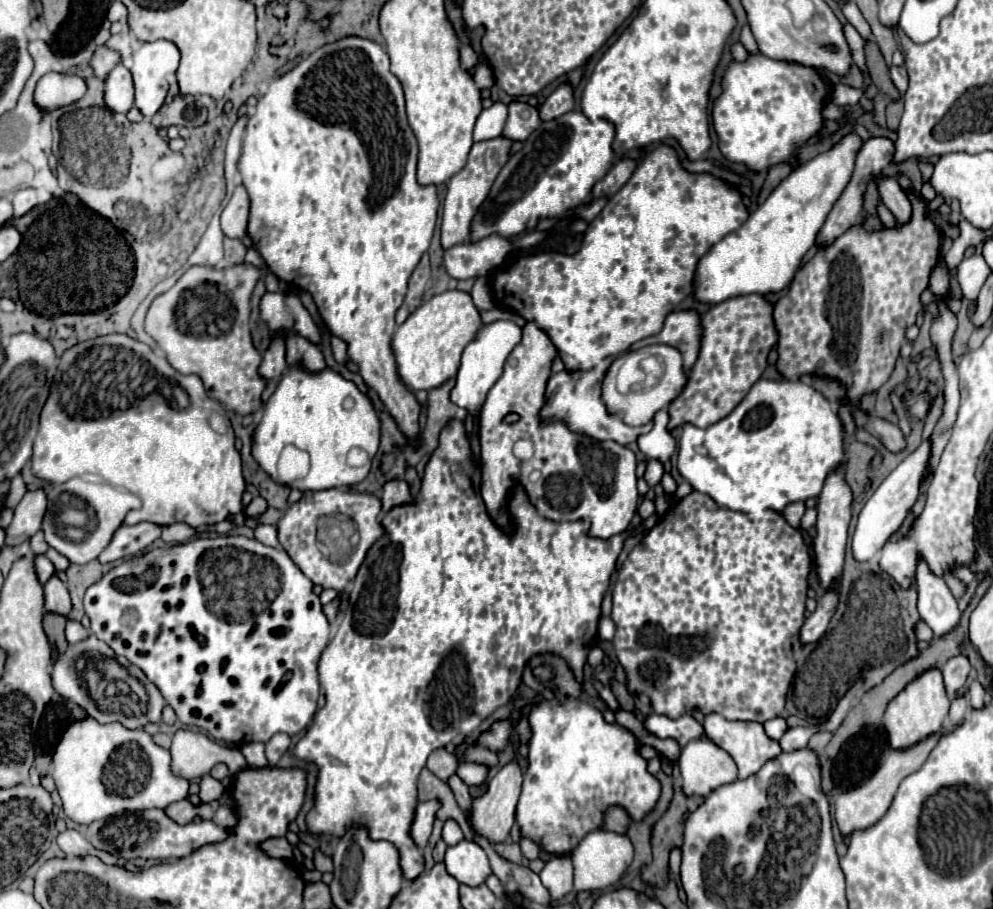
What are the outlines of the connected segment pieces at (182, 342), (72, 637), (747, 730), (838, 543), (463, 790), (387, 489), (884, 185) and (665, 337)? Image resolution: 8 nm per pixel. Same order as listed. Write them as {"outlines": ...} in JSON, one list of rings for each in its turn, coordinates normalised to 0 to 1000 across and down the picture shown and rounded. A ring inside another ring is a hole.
{"outlines":[[[[251,289],[235,292],[231,296],[212,296],[212,294],[192,294],[172,320],[160,325],[146,349],[146,364],[158,375],[158,380],[168,391],[170,399],[182,408],[184,413],[200,413],[206,430],[212,439],[219,439],[229,448],[229,452],[235,452],[243,459],[259,454],[265,450],[263,432],[267,430],[269,419],[261,413],[263,402],[263,388],[257,384],[251,366],[251,327],[253,320],[267,303],[265,296],[259,296]]],[[[67,683],[67,705],[74,710],[74,707],[80,707],[80,705],[86,705],[90,701],[90,692],[86,692],[80,683]]],[[[718,784],[718,787],[710,789],[708,800],[710,800],[710,811],[716,813],[726,824],[730,824],[738,833],[738,837],[744,844],[744,857],[750,857],[750,855],[762,850],[770,837],[774,837],[774,835],[778,835],[778,833],[782,833],[787,828],[784,817],[772,811],[772,806],[770,806],[770,802],[768,802],[766,795],[736,793],[736,791],[730,791],[728,787]]],[[[851,512],[845,516],[837,518],[835,525],[831,527],[829,540],[825,545],[825,556],[823,556],[823,591],[819,597],[819,608],[821,608],[821,628],[825,633],[825,639],[829,646],[837,644],[839,637],[847,635],[849,628],[849,615],[851,615],[851,604],[853,604],[853,584],[857,575],[857,538],[851,529]]],[[[456,853],[456,855],[452,857],[452,866],[454,866],[454,870],[456,870],[456,875],[458,875],[458,879],[460,879],[462,888],[464,888],[466,892],[470,892],[470,894],[472,894],[474,870],[468,866],[468,861],[464,861],[464,857],[460,857],[460,853]]],[[[394,527],[386,534],[386,545],[384,545],[386,562],[392,562],[392,558],[412,553],[412,551],[414,551],[412,534],[406,527]]],[[[883,195],[883,208],[885,208],[887,221],[901,237],[901,241],[905,245],[911,245],[915,241],[917,228],[915,228],[915,219],[909,212],[909,208],[905,206],[905,201],[897,195]]],[[[700,340],[678,342],[670,351],[670,360],[666,366],[641,375],[635,384],[644,384],[644,382],[656,380],[656,377],[678,380],[686,386],[690,408],[694,408],[704,391],[704,384],[706,384],[706,366],[708,366],[706,364],[706,349]]]]}

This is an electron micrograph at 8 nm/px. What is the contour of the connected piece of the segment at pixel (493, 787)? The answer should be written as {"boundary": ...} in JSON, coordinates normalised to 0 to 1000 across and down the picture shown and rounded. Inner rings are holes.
{"boundary":[[[521,839],[505,844],[505,848],[490,861],[490,868],[476,881],[476,912],[484,919],[488,919],[494,927],[509,925],[515,910],[519,908],[519,894],[521,894],[521,881],[525,875],[525,861],[527,861],[527,848]]]}

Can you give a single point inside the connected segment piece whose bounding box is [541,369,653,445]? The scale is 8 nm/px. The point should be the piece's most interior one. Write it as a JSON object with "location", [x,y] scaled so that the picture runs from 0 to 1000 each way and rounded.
{"location":[589,454]}

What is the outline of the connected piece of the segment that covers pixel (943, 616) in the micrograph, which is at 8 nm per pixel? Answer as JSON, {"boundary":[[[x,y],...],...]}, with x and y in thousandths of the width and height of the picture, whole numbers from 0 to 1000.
{"boundary":[[[927,613],[921,624],[921,648],[927,681],[940,692],[944,701],[956,696],[966,685],[968,677],[964,659],[960,657],[952,639],[944,635]]]}

